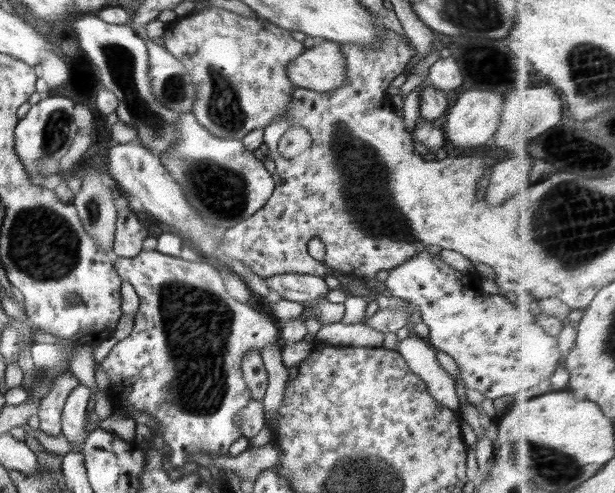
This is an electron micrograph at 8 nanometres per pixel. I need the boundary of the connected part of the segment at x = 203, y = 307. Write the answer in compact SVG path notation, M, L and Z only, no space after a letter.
M142 250L133 258L119 257L113 264L122 280L127 280L127 282L130 282L134 286L140 298L140 308L135 313L132 332L125 340L119 340L119 342L113 346L111 352L109 352L107 358L98 365L111 379L110 394L115 397L122 397L127 404L131 405L136 411L152 416L159 422L159 429L155 434L158 443L164 449L166 466L168 468L175 470L183 468L187 462L190 462L189 454L197 454L197 452L203 454L208 452L220 455L229 454L231 444L242 436L234 420L235 414L237 414L241 408L245 408L252 400L251 392L247 388L245 380L243 379L243 372L241 371L243 358L247 356L247 352L255 352L255 350L257 350L257 352L261 354L261 352L268 346L271 346L271 344L277 344L279 342L277 341L277 334L279 334L281 329L280 324L277 323L277 320L271 316L267 310L258 311L252 306L247 306L247 304L235 300L235 297L232 297L227 292L220 272L214 266L203 264L203 261L188 261L182 259L180 256L171 256L157 250Z

